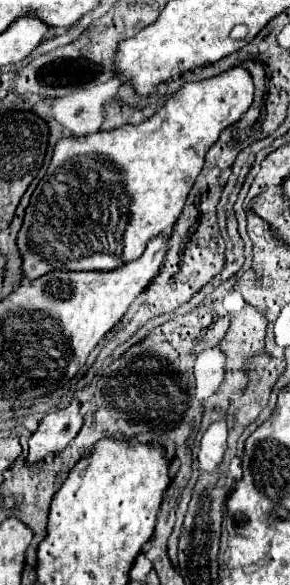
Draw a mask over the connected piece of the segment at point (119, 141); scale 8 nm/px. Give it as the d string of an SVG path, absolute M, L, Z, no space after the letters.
M236 66L236 68L230 68L218 76L212 76L208 80L200 80L200 82L186 82L180 90L176 90L162 108L156 110L156 114L140 124L124 124L120 128L114 128L114 130L102 130L102 132L96 132L94 136L84 136L84 138L76 138L76 136L70 136L70 138L62 138L56 142L54 146L54 156L52 156L52 162L50 162L50 168L46 172L46 176L40 180L38 188L34 190L32 198L30 198L30 206L26 208L26 216L24 216L24 226L18 234L18 248L20 248L20 254L24 256L24 278L40 278L48 272L54 272L54 270L114 270L118 266L122 266L124 262L130 262L130 260L136 260L138 256L142 256L142 252L146 250L146 244L150 238L162 234L166 228L174 226L184 204L186 204L186 196L190 192L190 188L194 186L196 178L198 178L198 172L202 170L202 164L204 164L204 156L206 152L210 150L210 146L218 140L220 132L226 130L228 126L236 124L244 112L248 112L248 108L252 106L252 98L254 98L254 84L252 84L252 76L248 70Z

